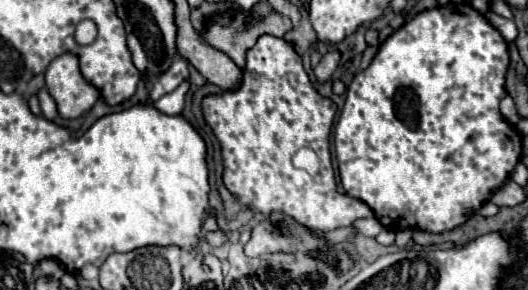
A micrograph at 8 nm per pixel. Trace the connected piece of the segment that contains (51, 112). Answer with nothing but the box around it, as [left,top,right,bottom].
[38,88,58,120]

